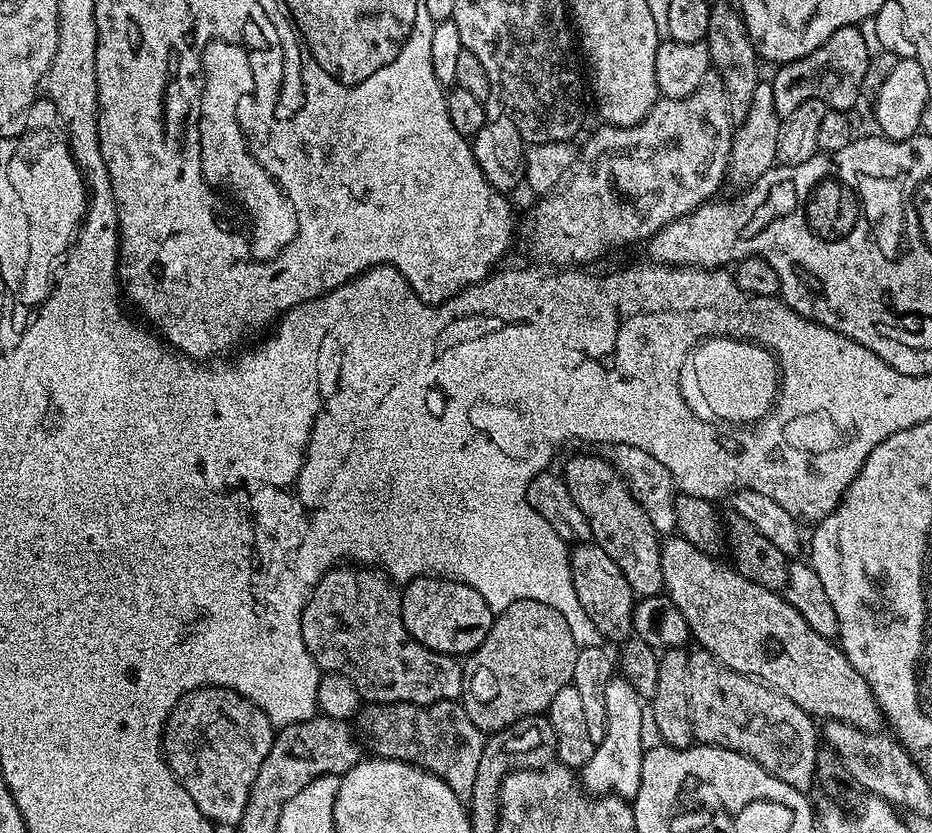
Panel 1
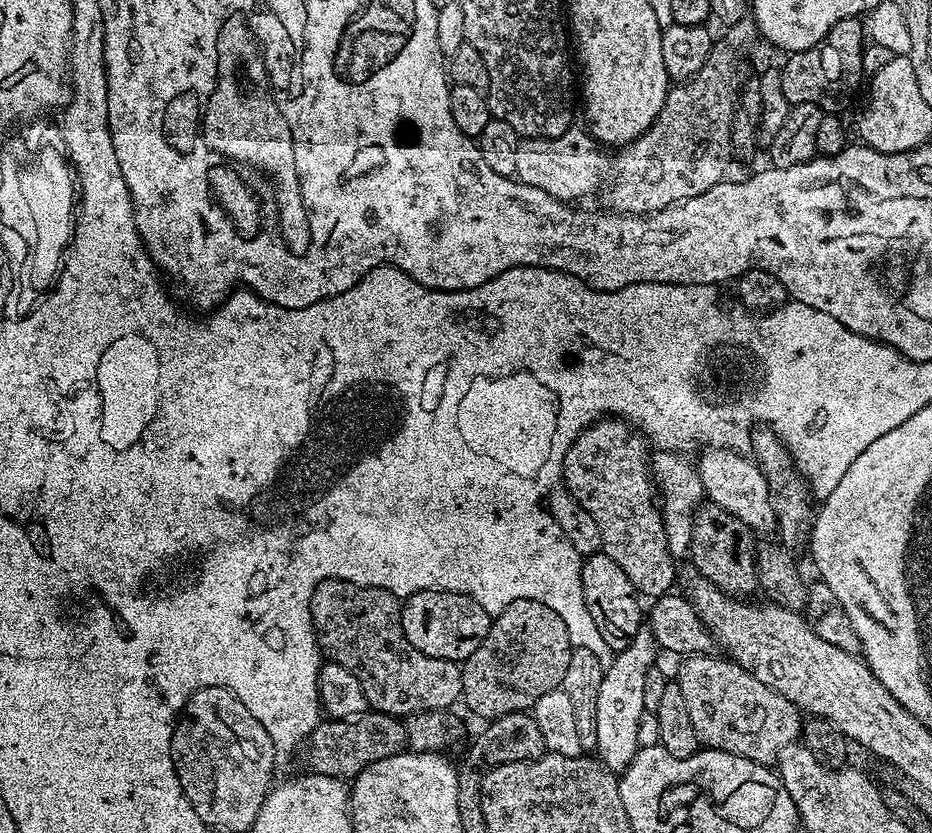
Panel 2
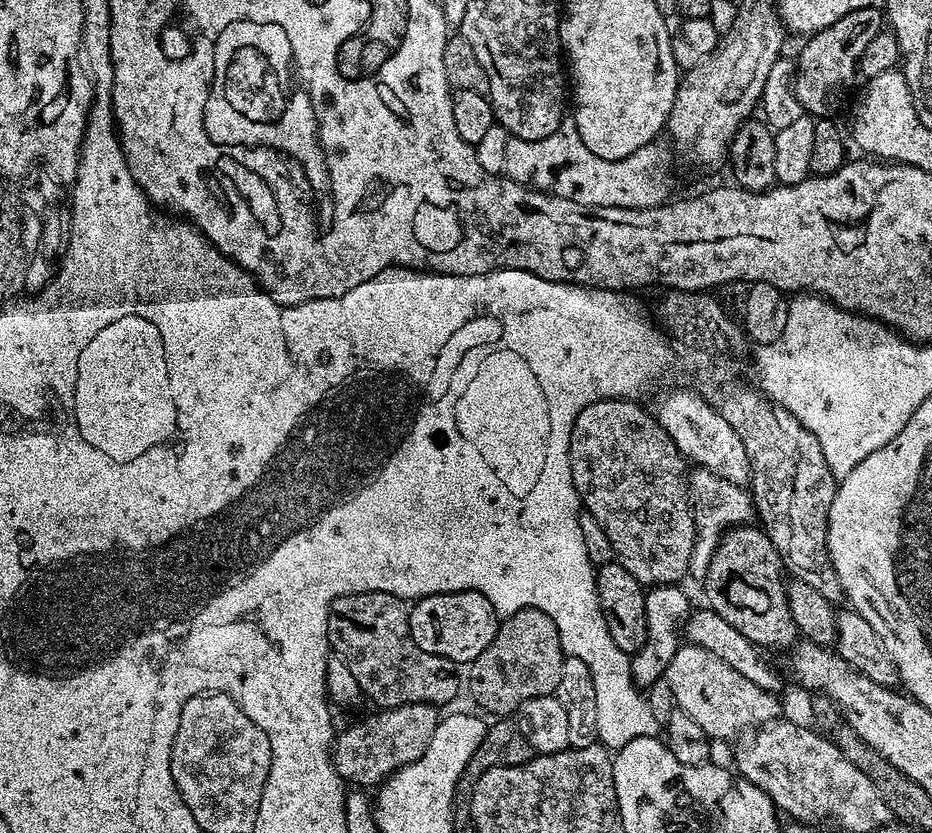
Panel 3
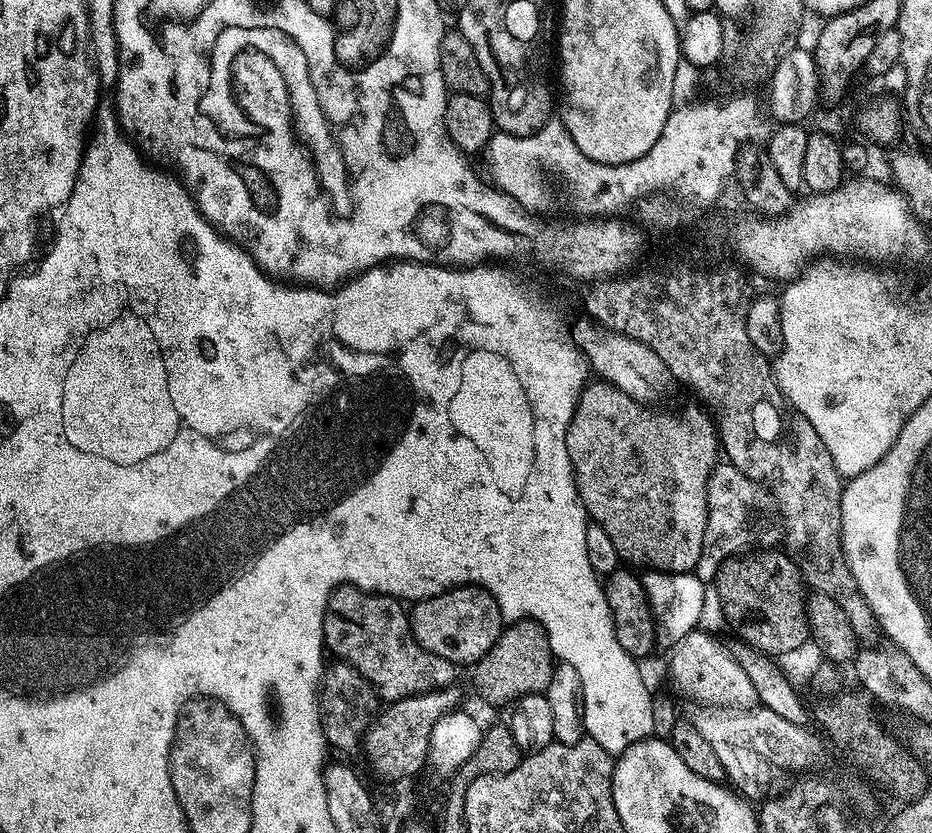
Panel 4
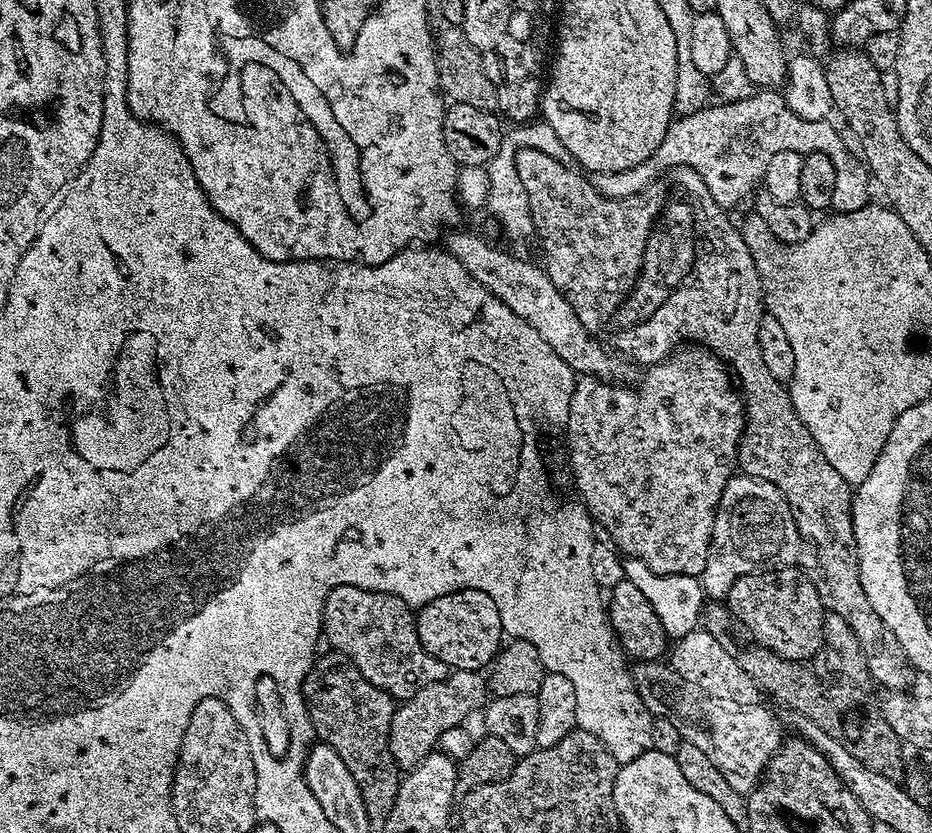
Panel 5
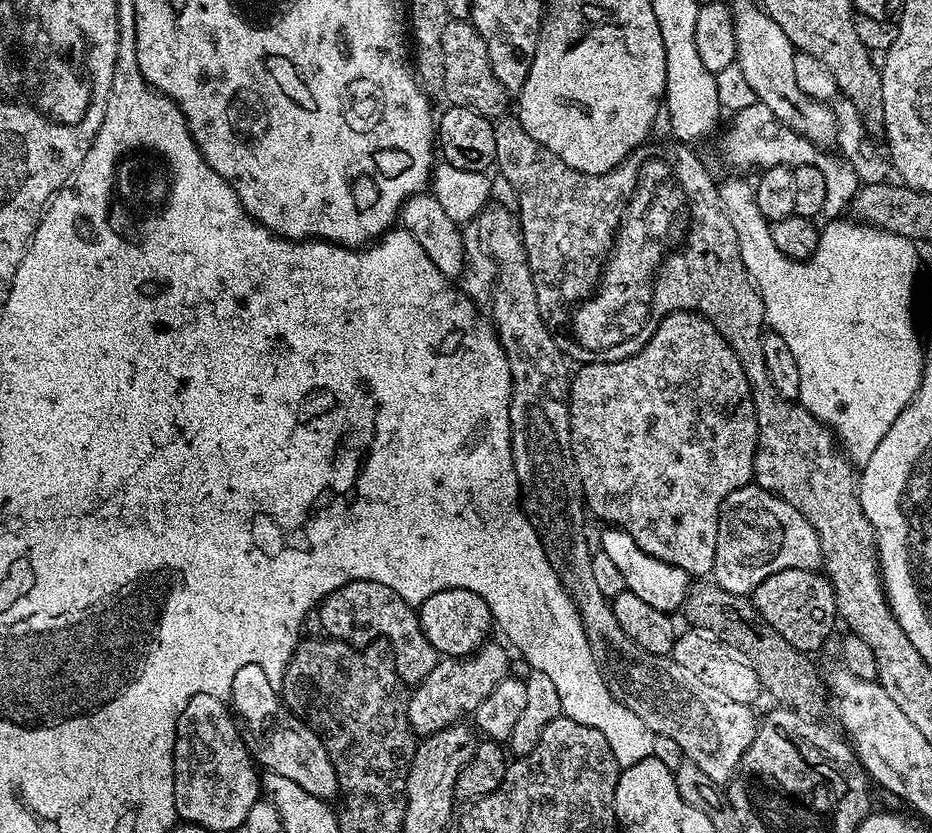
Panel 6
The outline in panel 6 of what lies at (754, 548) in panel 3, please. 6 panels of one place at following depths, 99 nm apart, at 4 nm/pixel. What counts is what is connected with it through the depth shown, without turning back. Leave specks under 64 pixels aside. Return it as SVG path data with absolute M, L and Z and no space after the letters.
M782 570L778 574L770 574L766 582L750 593L750 599L760 617L770 622L770 626L786 638L788 645L805 654L818 651L827 642L836 624L838 628L832 583L816 570Z

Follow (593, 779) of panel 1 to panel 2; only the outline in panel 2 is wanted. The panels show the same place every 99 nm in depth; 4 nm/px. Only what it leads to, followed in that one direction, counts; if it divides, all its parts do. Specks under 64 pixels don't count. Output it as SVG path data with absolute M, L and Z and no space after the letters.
M641 626L638 634L626 646L626 650L615 653L605 667L602 686L598 686L596 703L596 746L595 755L604 765L617 774L624 773L636 757L642 745L638 740L639 722L643 718L646 674L657 667L658 645L648 626Z

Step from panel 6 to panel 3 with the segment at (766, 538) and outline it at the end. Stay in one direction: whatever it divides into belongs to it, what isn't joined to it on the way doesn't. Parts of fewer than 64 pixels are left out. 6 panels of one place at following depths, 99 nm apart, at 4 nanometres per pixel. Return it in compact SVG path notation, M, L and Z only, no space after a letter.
M699 466L693 467L687 473L686 487L692 517L696 523L696 537L690 554L688 576L700 582L703 581L706 570L710 566L710 558L720 544L720 539L724 537L729 528L747 525L751 521L748 519L753 519L754 505L747 487L734 482L726 482L726 478L718 478L718 474Z

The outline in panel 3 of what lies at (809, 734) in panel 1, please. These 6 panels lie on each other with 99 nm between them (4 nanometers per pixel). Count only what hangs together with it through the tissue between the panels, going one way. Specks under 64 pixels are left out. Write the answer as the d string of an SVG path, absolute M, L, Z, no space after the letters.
M681 643L674 658L670 658L670 666L666 666L662 679L674 694L676 708L690 714L690 718L694 718L694 722L716 742L735 741L740 738L735 736L759 730L781 715L781 701L773 693L760 689L702 646Z

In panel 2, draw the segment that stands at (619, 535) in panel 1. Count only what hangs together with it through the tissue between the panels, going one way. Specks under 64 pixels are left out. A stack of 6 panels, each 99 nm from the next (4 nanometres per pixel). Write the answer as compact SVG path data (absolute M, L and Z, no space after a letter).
M619 418L597 420L566 450L564 459L563 487L580 503L582 510L594 518L598 526L598 534L602 534L602 550L622 570L626 570L626 578L636 587L641 597L657 598L673 591L672 583L676 580L678 562L670 554L664 529L664 513L658 503L658 493L650 471L650 444L631 424Z

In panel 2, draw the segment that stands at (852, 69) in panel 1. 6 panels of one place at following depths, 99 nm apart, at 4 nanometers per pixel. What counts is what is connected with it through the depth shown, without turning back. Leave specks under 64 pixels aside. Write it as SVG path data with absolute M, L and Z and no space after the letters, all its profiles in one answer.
M855 16L846 18L838 22L828 31L824 37L814 46L810 46L801 52L793 52L787 57L784 68L779 69L782 78L782 94L786 94L789 105L793 104L813 104L824 109L825 113L836 114L848 104L848 99L860 88L860 80L864 76L862 70L862 54L866 47L865 25Z

